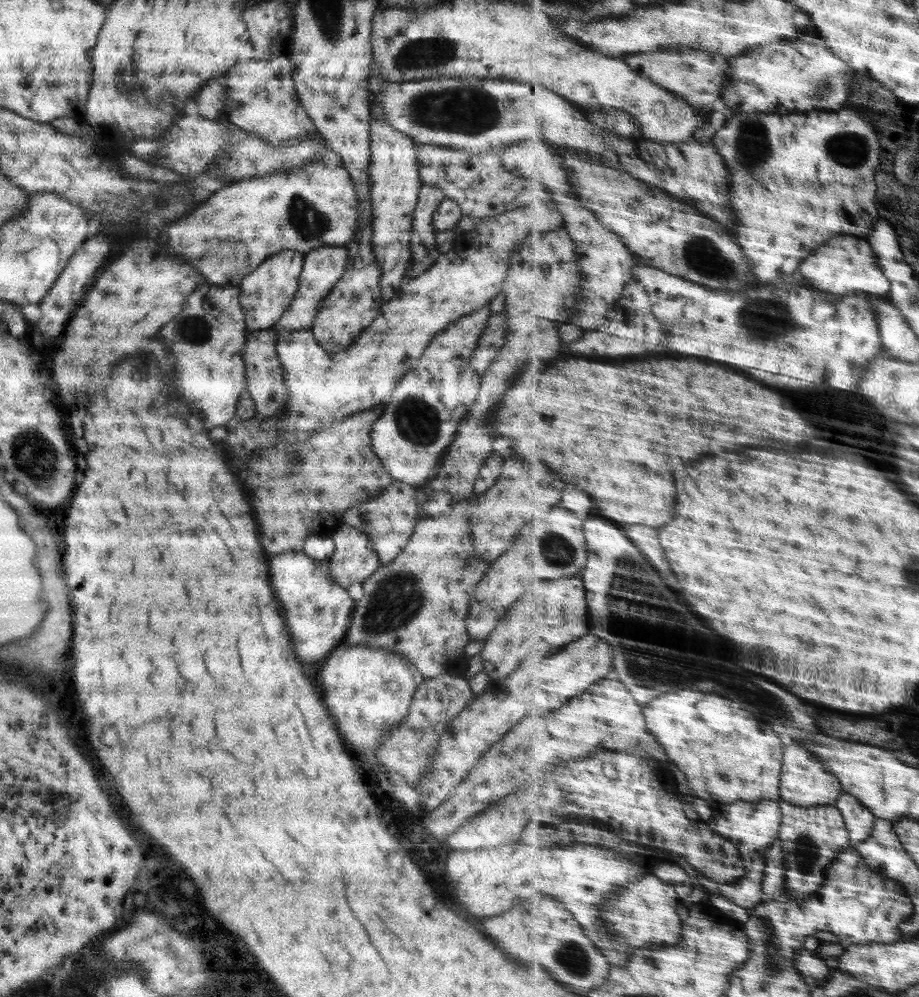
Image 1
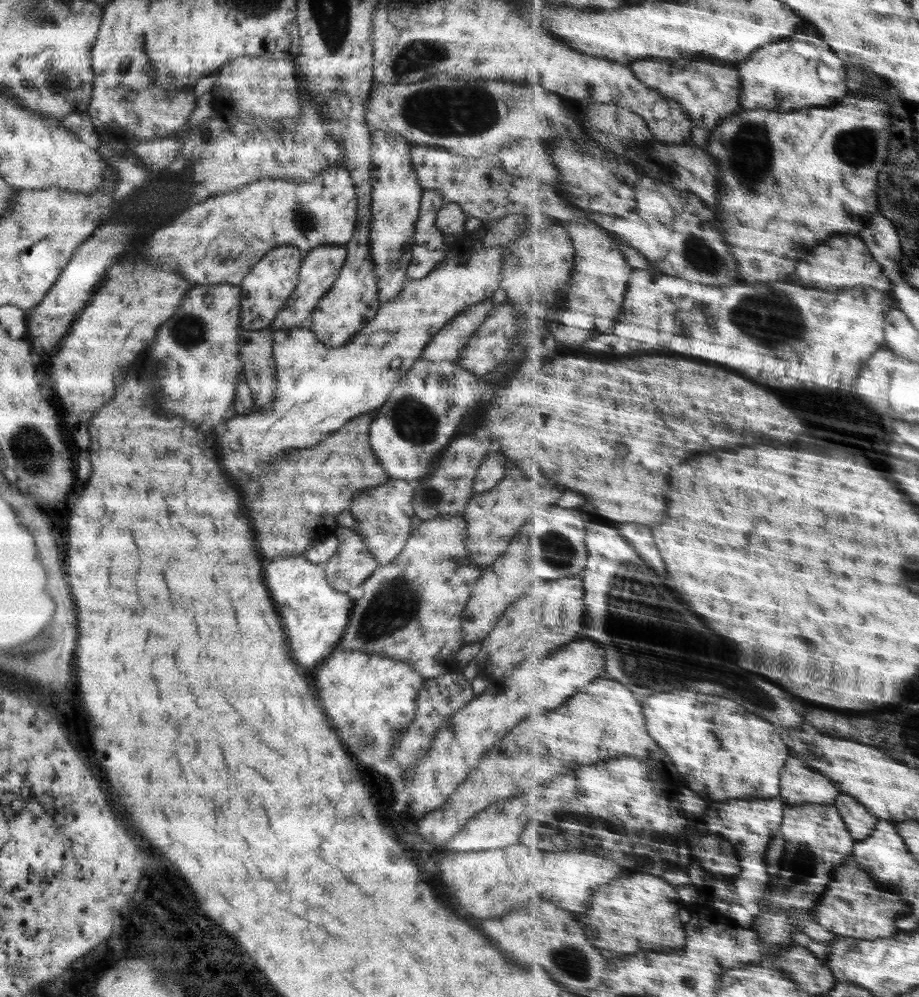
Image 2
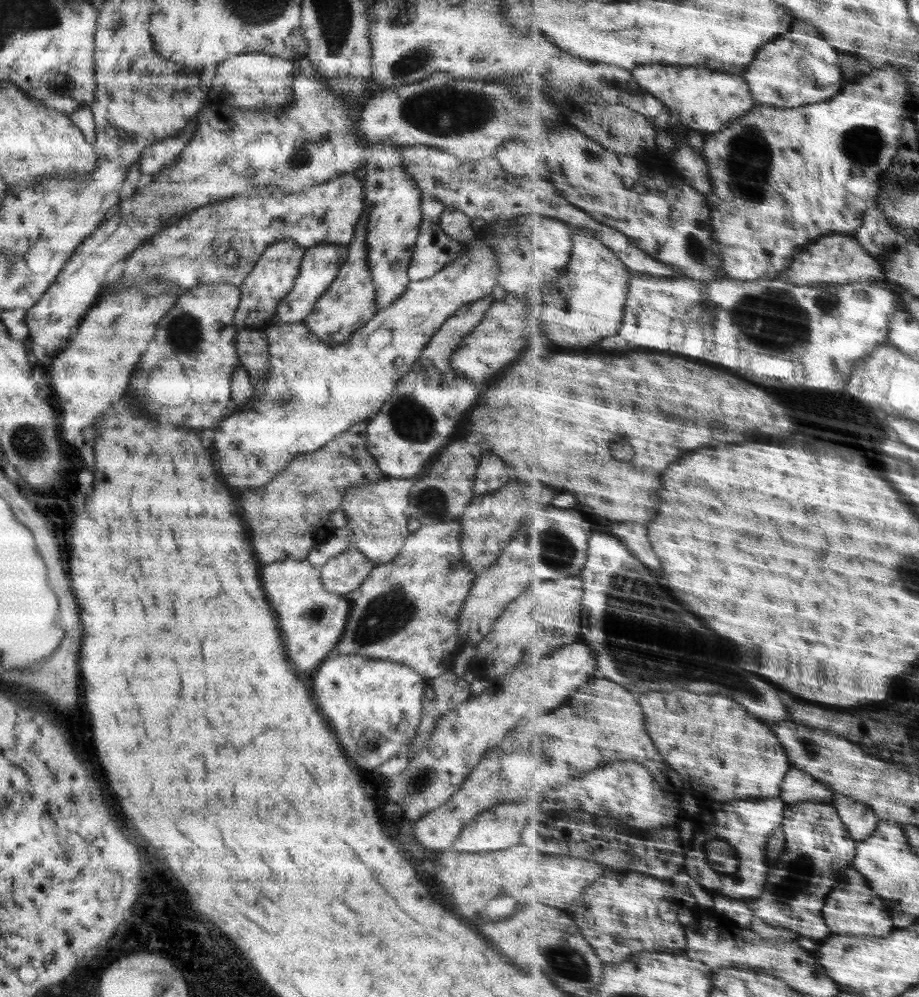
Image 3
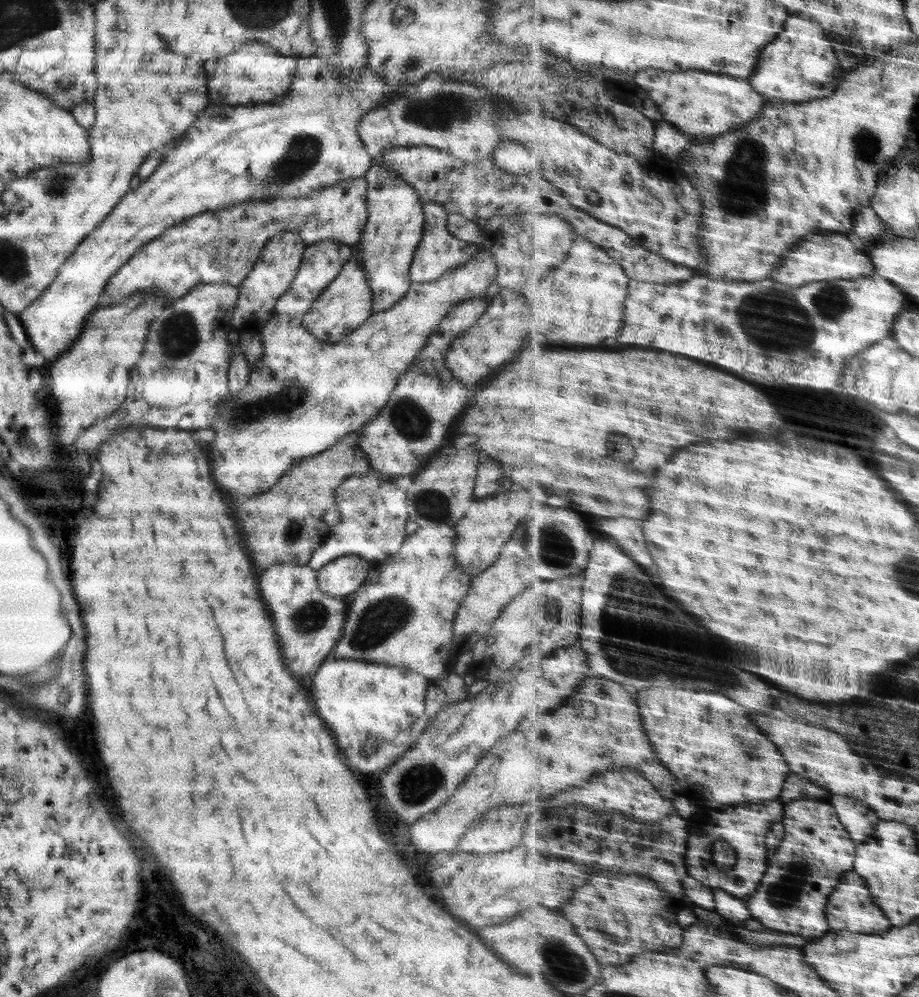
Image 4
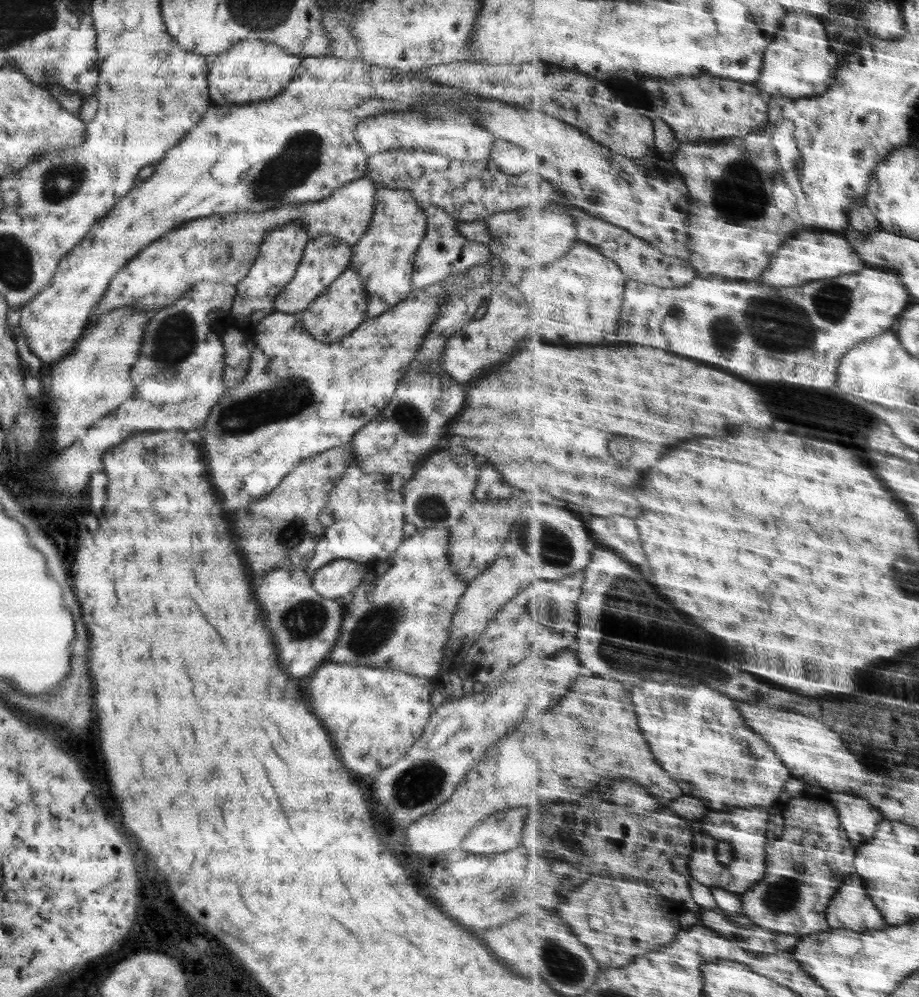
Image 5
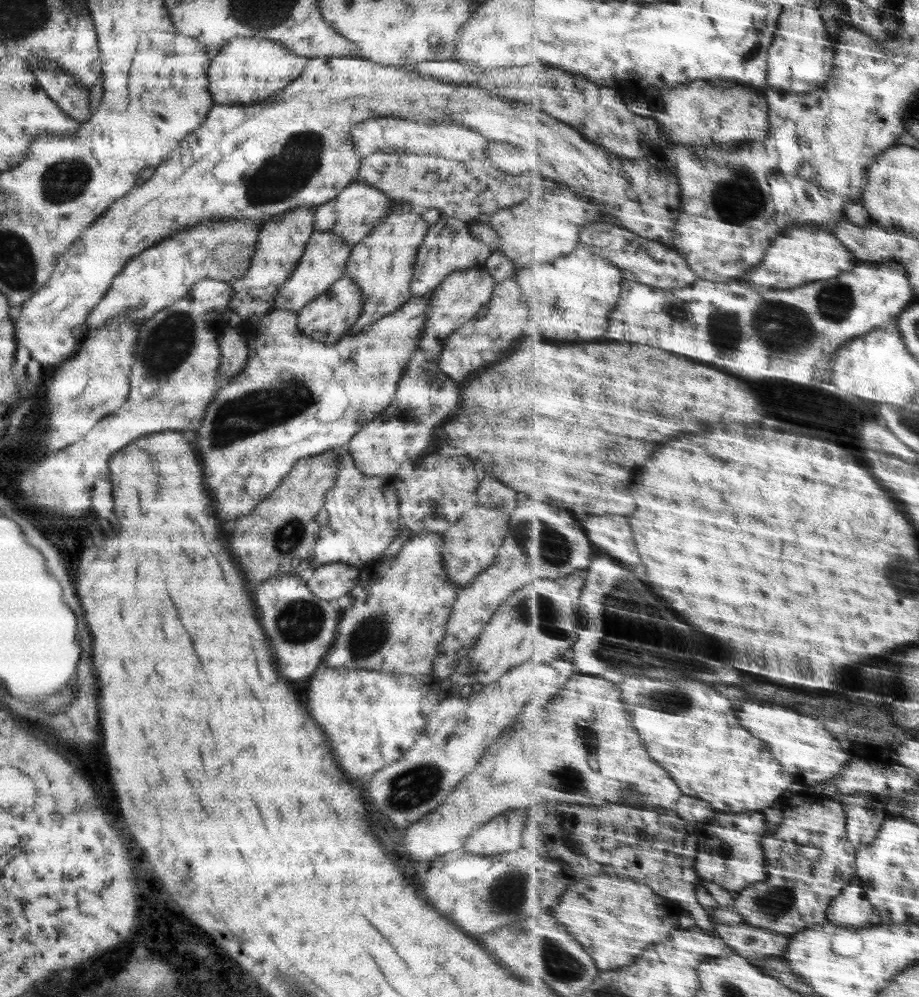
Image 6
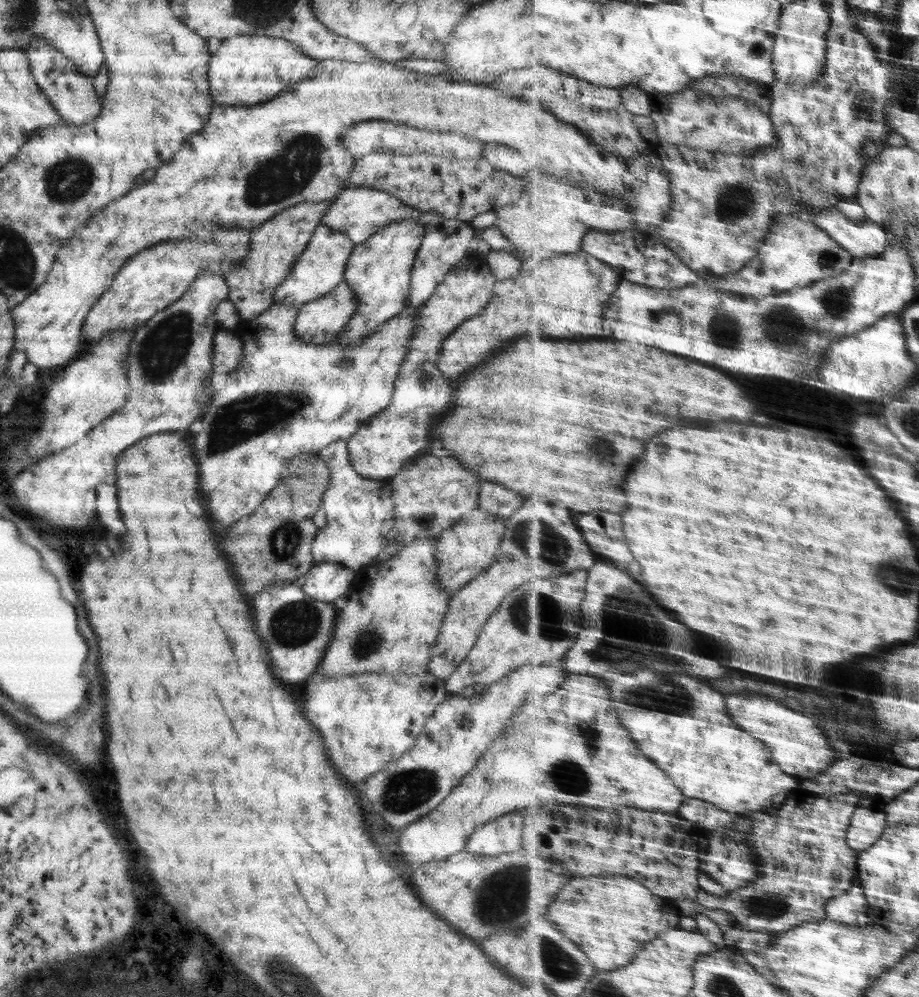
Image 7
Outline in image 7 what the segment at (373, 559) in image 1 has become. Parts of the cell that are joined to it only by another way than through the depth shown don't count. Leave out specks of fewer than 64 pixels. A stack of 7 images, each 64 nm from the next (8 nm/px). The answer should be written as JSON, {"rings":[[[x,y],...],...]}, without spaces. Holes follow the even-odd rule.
{"rings":[[[327,562],[312,564],[308,571],[309,575],[300,589],[313,600],[330,604],[349,591],[355,573],[344,566]]]}

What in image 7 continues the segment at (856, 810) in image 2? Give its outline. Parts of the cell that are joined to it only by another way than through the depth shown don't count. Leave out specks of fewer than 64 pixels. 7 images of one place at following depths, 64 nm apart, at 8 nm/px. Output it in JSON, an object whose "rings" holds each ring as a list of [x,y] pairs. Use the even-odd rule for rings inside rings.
{"rings":[[[872,796],[862,798],[850,820],[847,844],[857,852],[874,847],[887,827],[886,803]]]}

